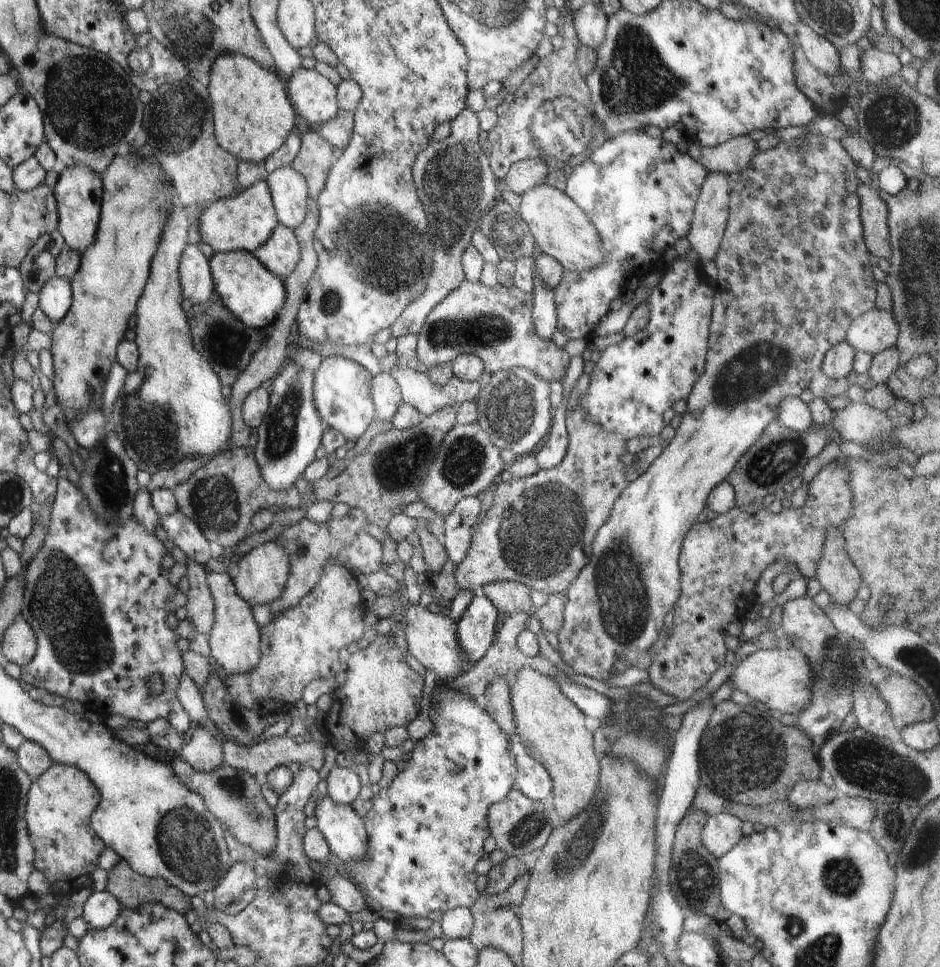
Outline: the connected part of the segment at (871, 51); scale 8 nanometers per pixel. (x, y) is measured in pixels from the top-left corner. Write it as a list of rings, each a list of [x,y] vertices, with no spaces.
[[[873,44],[859,53],[862,78],[868,80],[871,86],[883,85],[886,78],[901,74],[898,55],[879,50]]]

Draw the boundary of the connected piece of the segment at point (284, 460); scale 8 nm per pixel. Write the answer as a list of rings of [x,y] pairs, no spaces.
[[[288,360],[273,379],[270,404],[257,428],[258,442],[253,448],[264,482],[276,492],[294,487],[322,444],[324,424],[312,398],[312,390],[314,371],[306,370],[292,360]]]

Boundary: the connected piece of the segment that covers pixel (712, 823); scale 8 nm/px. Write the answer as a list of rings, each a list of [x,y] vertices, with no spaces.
[[[728,813],[709,815],[702,830],[702,844],[717,859],[734,848],[742,837],[742,820]]]

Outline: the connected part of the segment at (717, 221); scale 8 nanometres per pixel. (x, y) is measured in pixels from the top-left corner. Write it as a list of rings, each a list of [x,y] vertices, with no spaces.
[[[710,172],[700,188],[701,191],[693,210],[693,220],[687,233],[687,239],[691,248],[694,248],[694,252],[700,256],[701,266],[716,256],[727,227],[732,187],[729,177],[728,174],[722,174],[722,172]]]

